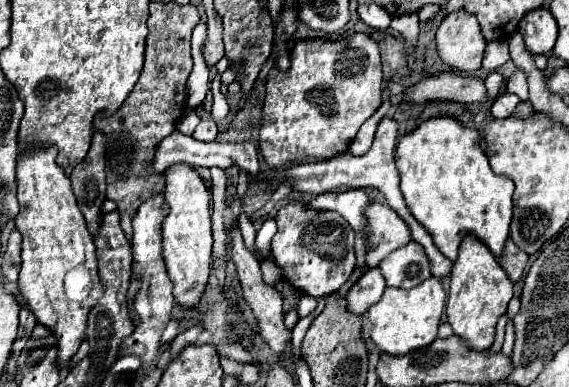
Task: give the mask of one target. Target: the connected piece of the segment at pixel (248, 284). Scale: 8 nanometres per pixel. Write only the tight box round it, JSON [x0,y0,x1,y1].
[232,227,292,353]

